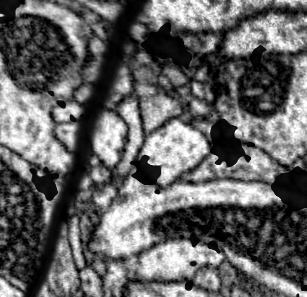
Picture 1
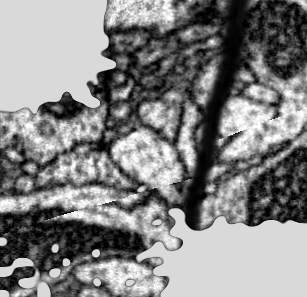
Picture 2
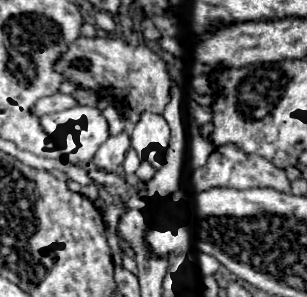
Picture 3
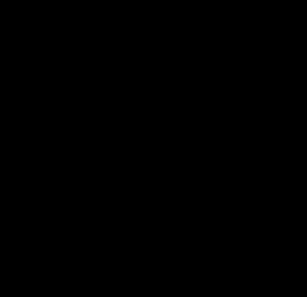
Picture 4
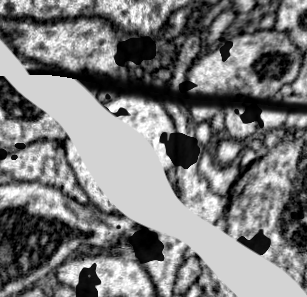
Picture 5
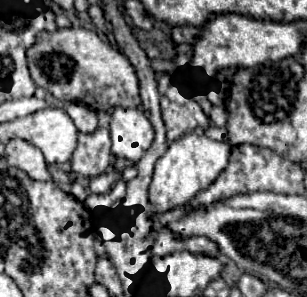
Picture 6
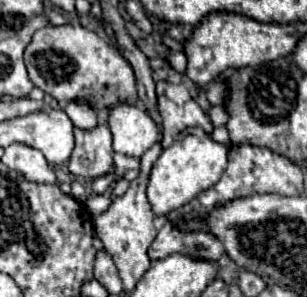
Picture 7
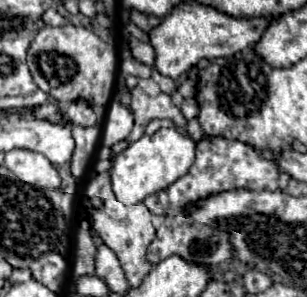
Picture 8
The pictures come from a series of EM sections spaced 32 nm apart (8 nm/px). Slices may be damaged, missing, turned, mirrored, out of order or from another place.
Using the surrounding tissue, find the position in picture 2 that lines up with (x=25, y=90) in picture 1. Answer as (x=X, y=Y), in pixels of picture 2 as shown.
(x=292, y=74)

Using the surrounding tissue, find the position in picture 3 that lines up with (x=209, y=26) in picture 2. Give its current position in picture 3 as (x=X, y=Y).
(x=169, y=25)

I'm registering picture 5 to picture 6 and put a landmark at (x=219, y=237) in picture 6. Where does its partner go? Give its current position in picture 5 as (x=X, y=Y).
(x=67, y=242)

